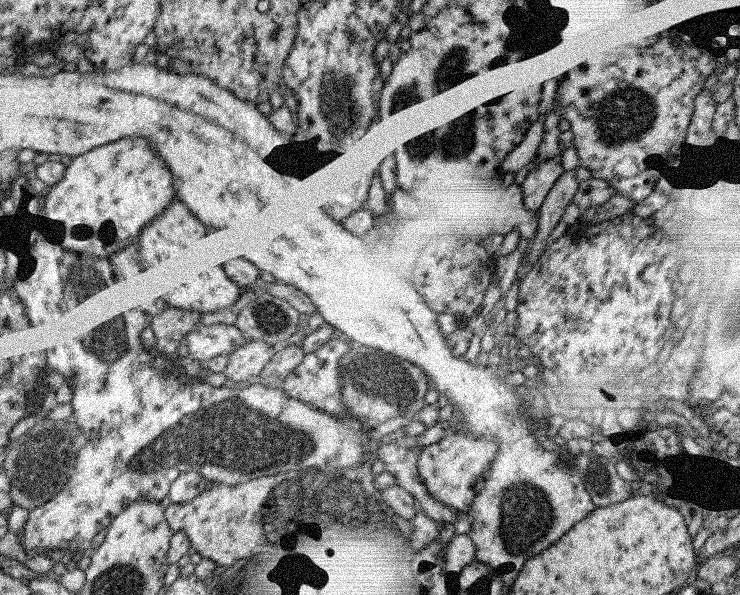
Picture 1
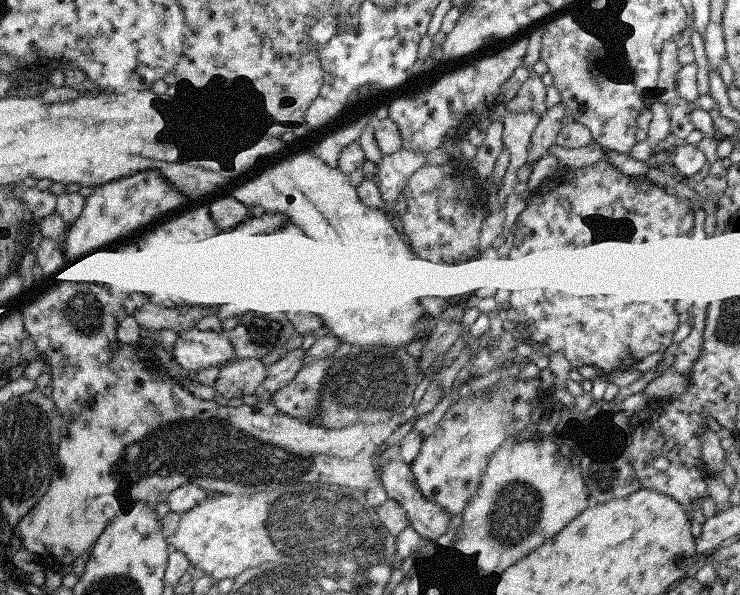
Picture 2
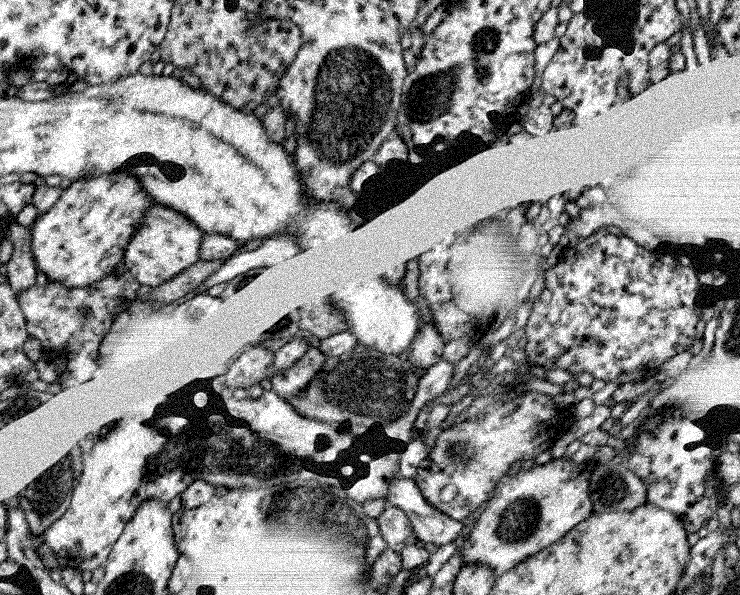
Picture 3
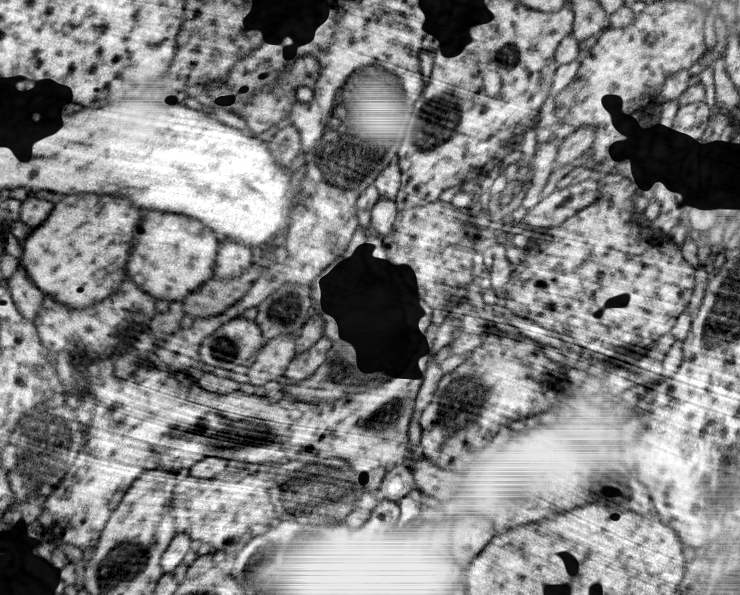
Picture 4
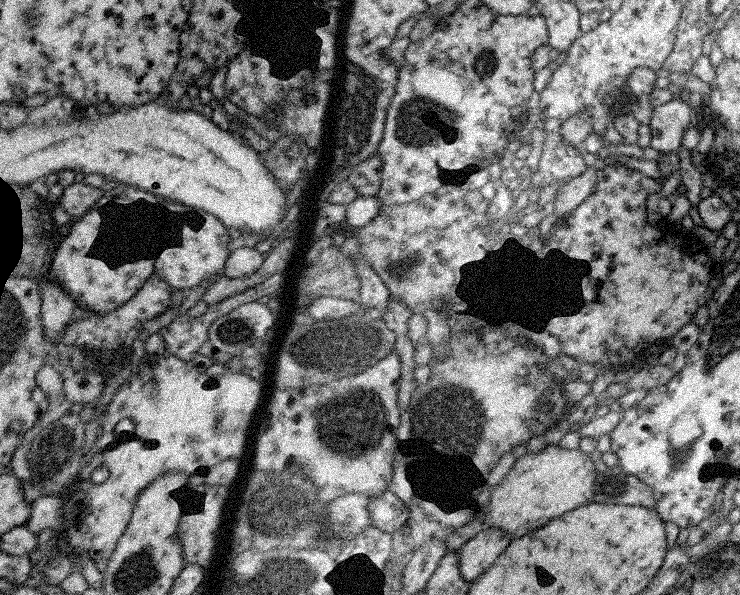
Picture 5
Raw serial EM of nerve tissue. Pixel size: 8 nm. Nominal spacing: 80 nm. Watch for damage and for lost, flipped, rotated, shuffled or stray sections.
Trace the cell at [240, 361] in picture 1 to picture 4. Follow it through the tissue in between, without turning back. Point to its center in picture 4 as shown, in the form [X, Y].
[271, 361]

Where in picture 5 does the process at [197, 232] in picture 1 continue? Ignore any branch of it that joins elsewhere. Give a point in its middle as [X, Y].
[192, 246]

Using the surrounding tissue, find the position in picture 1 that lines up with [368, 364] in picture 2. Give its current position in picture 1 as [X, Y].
[376, 360]

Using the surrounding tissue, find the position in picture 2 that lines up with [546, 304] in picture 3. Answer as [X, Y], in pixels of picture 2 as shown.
[526, 248]

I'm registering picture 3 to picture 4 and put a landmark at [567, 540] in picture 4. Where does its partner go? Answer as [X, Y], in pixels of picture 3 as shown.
[571, 555]

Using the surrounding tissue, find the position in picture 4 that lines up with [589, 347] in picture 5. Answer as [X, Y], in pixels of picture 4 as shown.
[590, 339]

